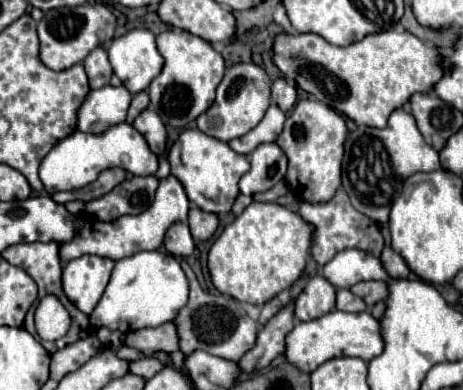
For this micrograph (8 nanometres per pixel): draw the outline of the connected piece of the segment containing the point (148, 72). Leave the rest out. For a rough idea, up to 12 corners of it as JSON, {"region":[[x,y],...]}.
{"region":[[149,29],[113,39],[109,61],[135,95],[161,73]]}

